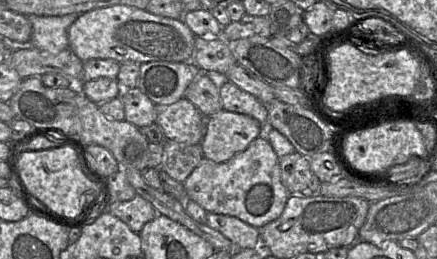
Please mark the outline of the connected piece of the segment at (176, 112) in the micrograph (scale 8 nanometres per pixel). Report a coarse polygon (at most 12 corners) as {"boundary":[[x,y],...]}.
{"boundary":[[185,97],[156,105],[165,140],[200,144],[207,118]]}

